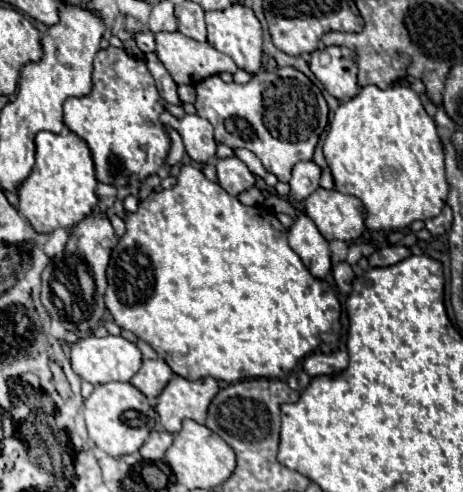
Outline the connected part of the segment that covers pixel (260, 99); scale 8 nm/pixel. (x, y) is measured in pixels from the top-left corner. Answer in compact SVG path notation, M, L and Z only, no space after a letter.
M278 68L276 72L264 70L254 74L248 84L224 82L220 76L210 76L196 84L196 92L198 98L194 106L198 110L198 116L212 122L216 130L216 140L230 148L248 148L262 160L266 172L272 172L282 182L290 180L290 172L296 162L312 160L320 134L328 124L328 104L320 88L296 68Z

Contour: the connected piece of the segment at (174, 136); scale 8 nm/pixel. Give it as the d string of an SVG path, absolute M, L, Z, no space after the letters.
M168 128L167 132L172 142L170 151L167 156L166 168L164 168L164 170L170 174L171 168L176 164L181 163L185 150L182 138L179 133L172 128Z

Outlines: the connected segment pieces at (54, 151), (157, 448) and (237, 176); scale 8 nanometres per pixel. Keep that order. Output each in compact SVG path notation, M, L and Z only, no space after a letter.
M38 132L36 136L36 166L18 190L18 210L40 234L54 232L56 228L74 228L80 220L94 214L98 196L94 194L94 162L84 140L74 132L52 134Z
M150 432L148 440L144 442L144 446L140 448L140 454L144 460L148 462L158 462L164 458L166 450L170 448L174 436L170 432Z
M230 156L230 158L218 158L216 162L216 170L218 170L218 180L220 180L220 186L236 196L248 188L254 186L254 174L248 170L248 166L236 158L236 156Z

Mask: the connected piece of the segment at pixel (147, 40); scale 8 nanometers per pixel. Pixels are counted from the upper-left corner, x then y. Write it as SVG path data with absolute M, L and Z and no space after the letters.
M150 30L138 32L138 34L136 34L136 44L138 44L138 48L140 48L142 52L154 52L154 48L156 48L154 34L152 34Z

